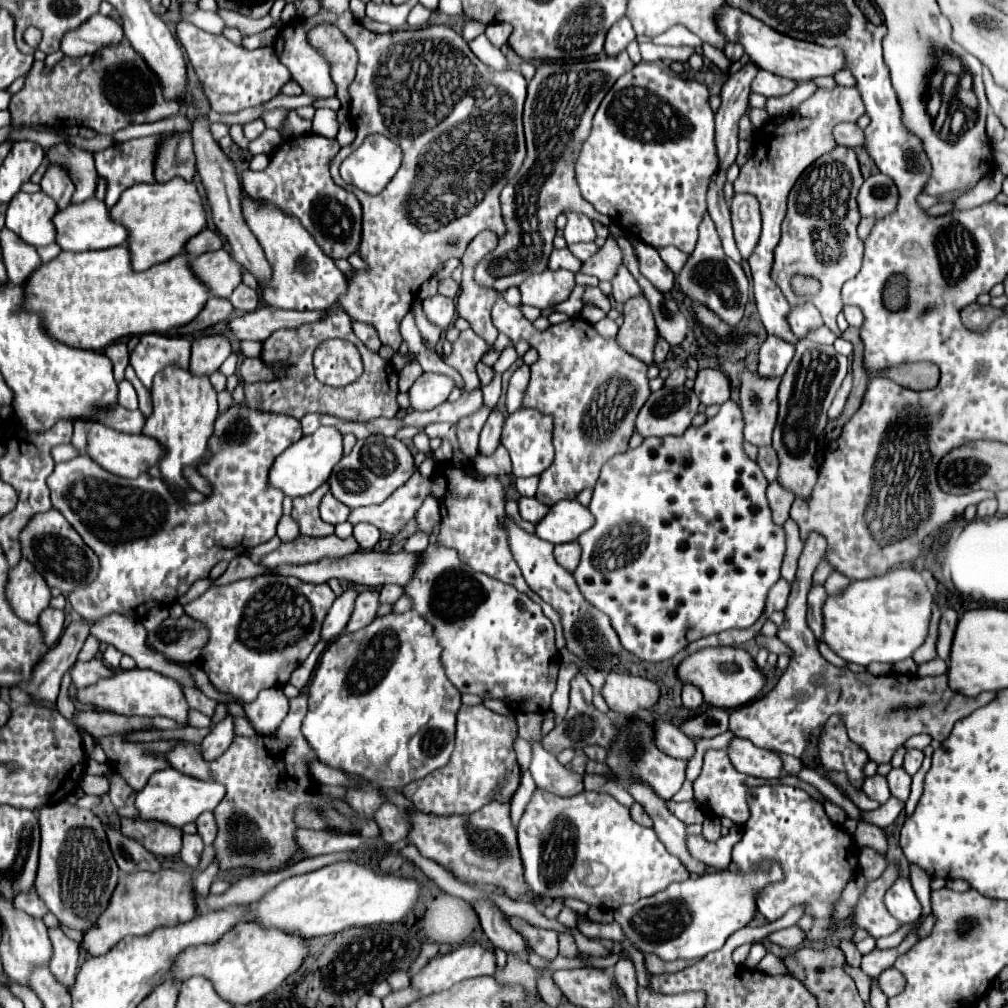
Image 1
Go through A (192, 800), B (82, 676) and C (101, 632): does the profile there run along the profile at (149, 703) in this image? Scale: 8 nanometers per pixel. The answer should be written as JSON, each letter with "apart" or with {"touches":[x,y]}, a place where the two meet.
{"A":"apart","B":{"touches":[97,681]},"C":{"touches":[161,674]}}

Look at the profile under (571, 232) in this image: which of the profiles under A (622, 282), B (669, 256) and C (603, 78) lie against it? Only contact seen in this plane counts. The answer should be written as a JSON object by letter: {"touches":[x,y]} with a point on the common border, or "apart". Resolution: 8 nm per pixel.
{"A":"apart","B":"apart","C":{"touches":[580,213]}}

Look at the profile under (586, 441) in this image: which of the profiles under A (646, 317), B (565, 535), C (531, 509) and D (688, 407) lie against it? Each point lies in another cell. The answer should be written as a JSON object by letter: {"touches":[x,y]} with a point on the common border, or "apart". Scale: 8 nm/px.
{"A":{"touches":[630,352]},"B":{"touches":[562,500]},"C":{"touches":[541,502]},"D":{"touches":[639,410]}}

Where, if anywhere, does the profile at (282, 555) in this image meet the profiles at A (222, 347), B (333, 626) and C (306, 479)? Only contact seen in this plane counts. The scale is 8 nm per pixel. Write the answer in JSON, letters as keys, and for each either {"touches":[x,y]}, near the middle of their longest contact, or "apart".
{"A":"apart","B":"apart","C":"apart"}

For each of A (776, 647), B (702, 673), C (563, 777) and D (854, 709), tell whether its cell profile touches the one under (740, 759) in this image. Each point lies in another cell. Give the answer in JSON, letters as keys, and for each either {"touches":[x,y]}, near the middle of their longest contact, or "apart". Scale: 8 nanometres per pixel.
{"A":"apart","B":"apart","C":"apart","D":{"touches":[754,744]}}

